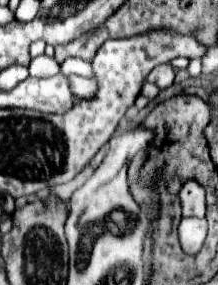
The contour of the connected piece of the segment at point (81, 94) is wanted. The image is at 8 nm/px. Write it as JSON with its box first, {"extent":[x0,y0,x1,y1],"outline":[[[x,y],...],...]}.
{"extent":[69,77,97,99],"outline":[[[69,77],[71,79],[71,89],[73,95],[77,95],[79,99],[93,99],[97,93],[97,83],[93,79],[83,79],[83,77]]]}

